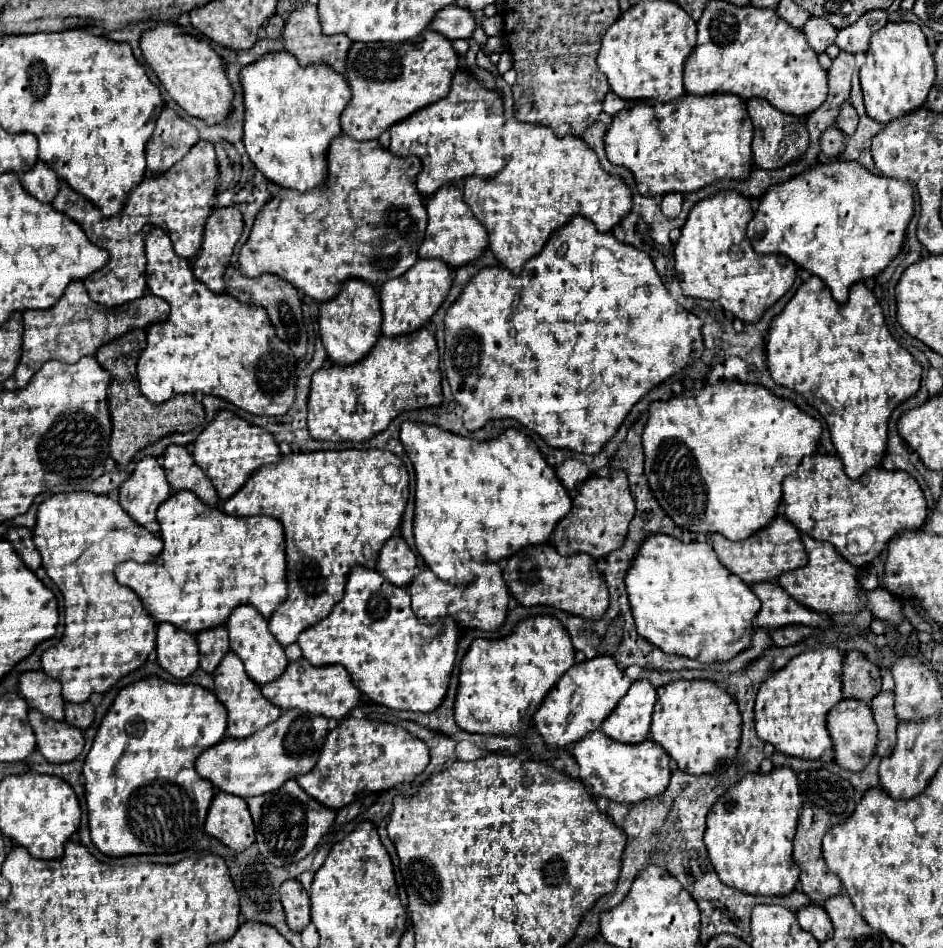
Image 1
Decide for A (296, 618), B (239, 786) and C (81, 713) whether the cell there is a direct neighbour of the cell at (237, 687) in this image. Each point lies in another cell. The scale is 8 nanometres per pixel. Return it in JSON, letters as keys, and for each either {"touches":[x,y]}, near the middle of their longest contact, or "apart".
{"A":"apart","B":{"touches":[256,732]},"C":"apart"}

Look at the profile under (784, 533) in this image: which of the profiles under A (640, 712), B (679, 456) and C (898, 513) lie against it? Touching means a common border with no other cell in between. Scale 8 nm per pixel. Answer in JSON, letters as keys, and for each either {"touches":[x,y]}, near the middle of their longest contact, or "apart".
{"A":"apart","B":{"touches":[747,537]},"C":{"touches":[791,522]}}

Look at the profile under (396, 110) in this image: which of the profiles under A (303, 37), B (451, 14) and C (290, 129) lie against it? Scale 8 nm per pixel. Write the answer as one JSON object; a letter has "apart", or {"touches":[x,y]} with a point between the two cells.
{"A":{"touches":[346,58]},"B":{"touches":[440,33]},"C":{"touches":[347,103]}}

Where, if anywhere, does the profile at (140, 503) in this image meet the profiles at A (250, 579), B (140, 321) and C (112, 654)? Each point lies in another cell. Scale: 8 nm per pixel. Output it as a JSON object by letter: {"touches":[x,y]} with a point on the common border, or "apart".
{"A":{"touches":[157,511]},"B":"apart","C":{"touches":[135,520]}}

